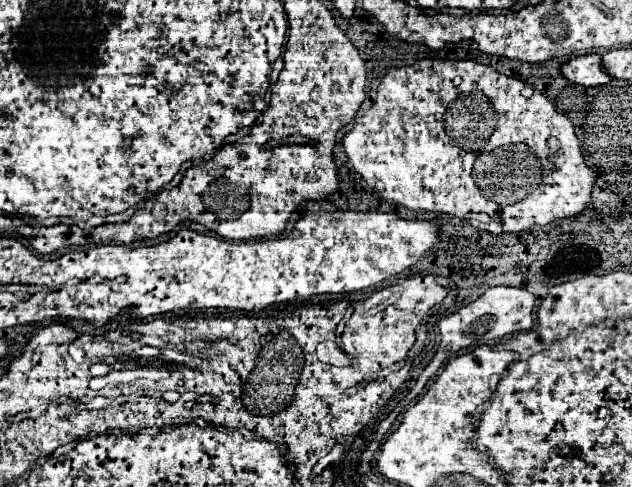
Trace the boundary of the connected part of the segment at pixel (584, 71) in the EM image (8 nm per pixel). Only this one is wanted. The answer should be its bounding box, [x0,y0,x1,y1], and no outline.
[561,53,611,87]

